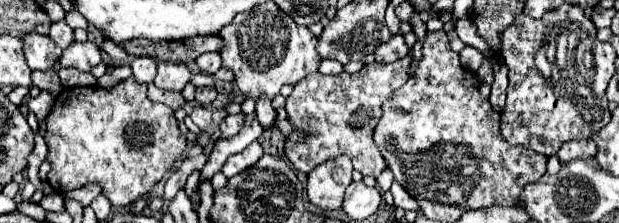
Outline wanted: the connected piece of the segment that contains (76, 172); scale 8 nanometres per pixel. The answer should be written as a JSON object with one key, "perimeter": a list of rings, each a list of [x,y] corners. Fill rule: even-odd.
{"perimeter":[[[133,75],[111,89],[103,89],[99,85],[63,89],[47,115],[45,141],[49,147],[47,159],[51,161],[47,181],[57,193],[79,189],[87,183],[99,183],[103,195],[113,205],[131,205],[139,197],[147,195],[185,151],[185,135],[181,135],[177,127],[173,109],[163,103],[149,101],[147,85],[135,81]]]}

